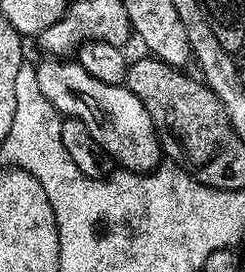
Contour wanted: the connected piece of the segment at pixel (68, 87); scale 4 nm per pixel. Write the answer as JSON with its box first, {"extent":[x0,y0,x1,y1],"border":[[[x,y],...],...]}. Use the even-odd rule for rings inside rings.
{"extent":[36,58,162,173],"border":[[[68,58],[65,64],[51,64],[39,61],[36,64],[38,86],[44,97],[61,114],[75,115],[86,122],[94,142],[102,146],[121,169],[129,172],[147,173],[156,168],[162,160],[160,139],[156,136],[156,127],[146,112],[146,106],[124,84],[107,84],[90,78],[86,70],[75,59]],[[76,103],[80,105],[76,108]]]}

